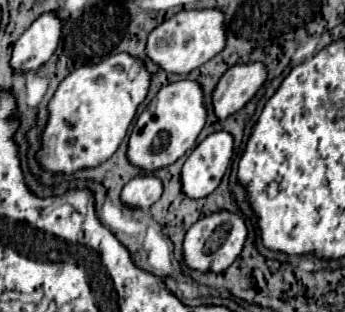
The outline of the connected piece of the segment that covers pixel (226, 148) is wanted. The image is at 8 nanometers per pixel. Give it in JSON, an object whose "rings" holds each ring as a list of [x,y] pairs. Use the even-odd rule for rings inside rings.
{"rings":[[[218,131],[194,147],[182,165],[182,193],[190,199],[210,195],[222,181],[232,159],[232,135]]]}

